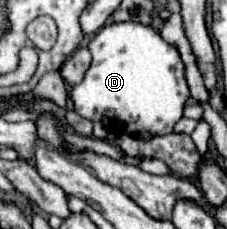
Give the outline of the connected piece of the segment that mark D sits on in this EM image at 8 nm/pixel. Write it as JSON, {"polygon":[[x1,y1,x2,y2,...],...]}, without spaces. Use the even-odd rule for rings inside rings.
{"polygon":[[126,21,102,27,88,43,92,65,82,83,72,87,74,111,90,121,102,121,116,135,166,135,182,117,190,89,184,63,176,47,168,45,152,27]]}

